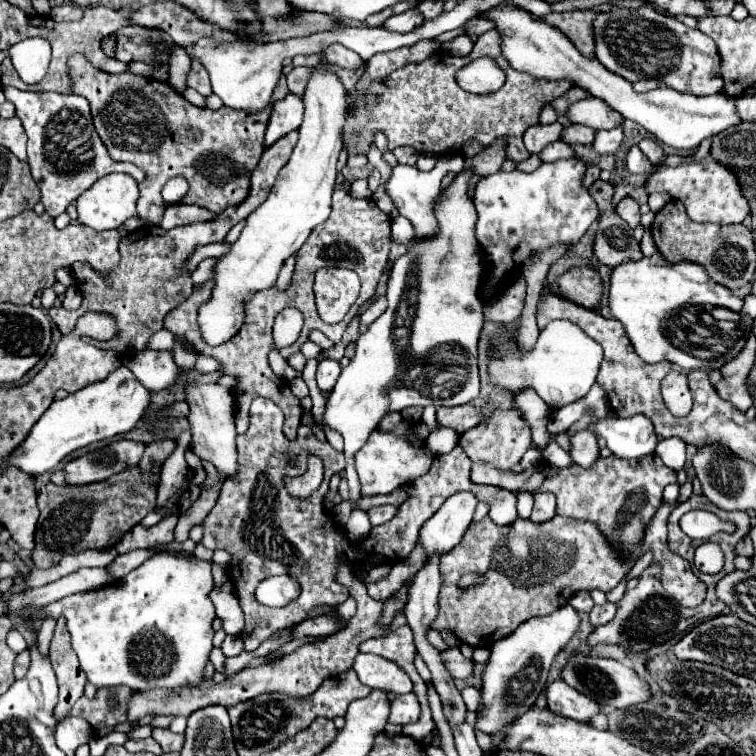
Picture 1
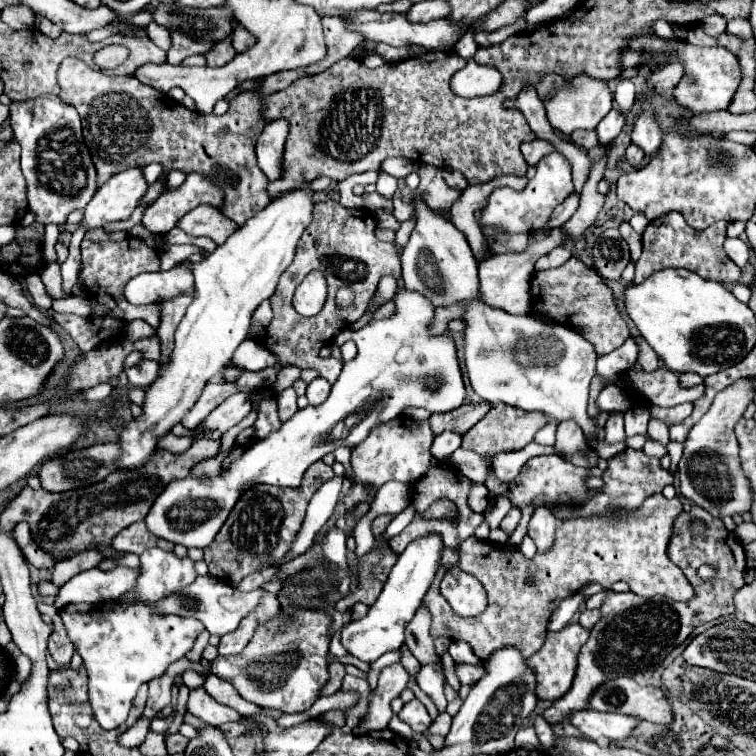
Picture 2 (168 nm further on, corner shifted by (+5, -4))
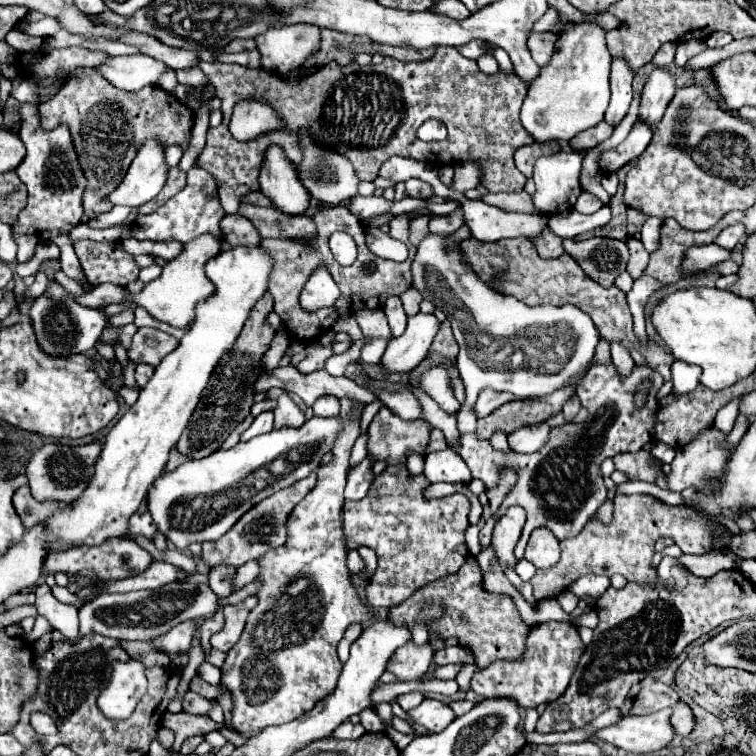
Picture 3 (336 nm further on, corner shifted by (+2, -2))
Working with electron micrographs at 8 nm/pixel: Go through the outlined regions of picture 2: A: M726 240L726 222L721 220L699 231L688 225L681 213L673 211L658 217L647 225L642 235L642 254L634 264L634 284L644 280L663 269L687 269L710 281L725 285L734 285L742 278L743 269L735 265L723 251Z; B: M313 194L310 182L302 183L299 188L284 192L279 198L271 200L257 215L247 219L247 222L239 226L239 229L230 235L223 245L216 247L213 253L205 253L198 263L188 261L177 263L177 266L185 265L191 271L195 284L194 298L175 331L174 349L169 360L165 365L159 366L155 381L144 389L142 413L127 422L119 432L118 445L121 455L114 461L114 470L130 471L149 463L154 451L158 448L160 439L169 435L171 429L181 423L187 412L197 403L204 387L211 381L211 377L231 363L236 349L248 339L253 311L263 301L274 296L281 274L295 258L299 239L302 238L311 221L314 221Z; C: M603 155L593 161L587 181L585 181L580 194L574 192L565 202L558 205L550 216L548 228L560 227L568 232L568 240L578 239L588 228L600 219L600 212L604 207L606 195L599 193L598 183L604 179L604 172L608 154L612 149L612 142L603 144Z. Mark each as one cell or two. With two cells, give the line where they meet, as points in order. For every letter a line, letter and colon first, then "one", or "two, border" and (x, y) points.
A: one
B: one
C: two, border (580, 194), (578, 206), (562, 227)

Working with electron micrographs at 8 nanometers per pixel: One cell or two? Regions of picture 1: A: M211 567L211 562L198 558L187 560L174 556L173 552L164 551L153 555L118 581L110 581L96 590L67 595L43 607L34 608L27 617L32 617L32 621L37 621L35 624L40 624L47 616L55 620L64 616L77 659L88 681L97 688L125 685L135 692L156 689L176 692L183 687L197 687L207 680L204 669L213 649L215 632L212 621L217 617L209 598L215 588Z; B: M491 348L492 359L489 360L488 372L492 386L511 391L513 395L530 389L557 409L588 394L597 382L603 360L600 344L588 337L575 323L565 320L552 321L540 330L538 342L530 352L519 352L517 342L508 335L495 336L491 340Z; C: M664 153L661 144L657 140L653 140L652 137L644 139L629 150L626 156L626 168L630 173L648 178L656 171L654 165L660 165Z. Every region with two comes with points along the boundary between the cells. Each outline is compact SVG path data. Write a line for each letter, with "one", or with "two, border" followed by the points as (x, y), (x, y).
A: one
B: one
C: two, border (636, 146), (643, 155), (653, 165)

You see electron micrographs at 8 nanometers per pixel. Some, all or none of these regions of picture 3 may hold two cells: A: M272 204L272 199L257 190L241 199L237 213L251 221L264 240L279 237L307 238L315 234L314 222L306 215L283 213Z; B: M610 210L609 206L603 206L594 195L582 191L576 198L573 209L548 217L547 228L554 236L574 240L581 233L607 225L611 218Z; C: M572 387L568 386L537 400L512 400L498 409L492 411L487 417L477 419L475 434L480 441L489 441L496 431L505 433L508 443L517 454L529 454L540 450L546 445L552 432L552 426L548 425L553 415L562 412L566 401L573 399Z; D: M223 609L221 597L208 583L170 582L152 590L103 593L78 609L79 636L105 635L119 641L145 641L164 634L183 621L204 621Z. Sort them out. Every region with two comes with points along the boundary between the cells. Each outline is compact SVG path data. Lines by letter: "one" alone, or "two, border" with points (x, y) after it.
A: two, border (241, 202), (249, 201), (258, 205), (271, 205)
B: two, border (602, 205), (591, 213), (579, 212), (575, 208), (573, 209)
C: two, border (546, 422), (522, 426), (507, 436)
D: one

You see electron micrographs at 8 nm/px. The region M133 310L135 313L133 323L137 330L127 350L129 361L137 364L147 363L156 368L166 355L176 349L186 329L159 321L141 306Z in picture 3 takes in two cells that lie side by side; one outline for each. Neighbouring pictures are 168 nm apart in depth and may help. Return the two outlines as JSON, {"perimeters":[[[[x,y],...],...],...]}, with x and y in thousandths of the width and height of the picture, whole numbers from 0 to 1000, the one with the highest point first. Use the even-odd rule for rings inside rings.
{"perimeters":[[[[181,405],[176,407],[176,410],[179,414],[176,427],[181,434],[201,433],[202,435],[209,435],[225,442],[231,448],[239,448],[242,442],[245,442],[245,434],[233,434],[229,430],[224,430],[224,427],[210,425],[210,422],[201,419],[201,417],[198,417],[198,414],[196,414],[196,411],[193,411],[193,409],[189,409],[187,405]]],[[[201,433],[181,434],[168,463],[171,478],[176,480],[194,480],[208,485],[220,470],[225,468],[237,455],[225,442],[202,435]]]]}

